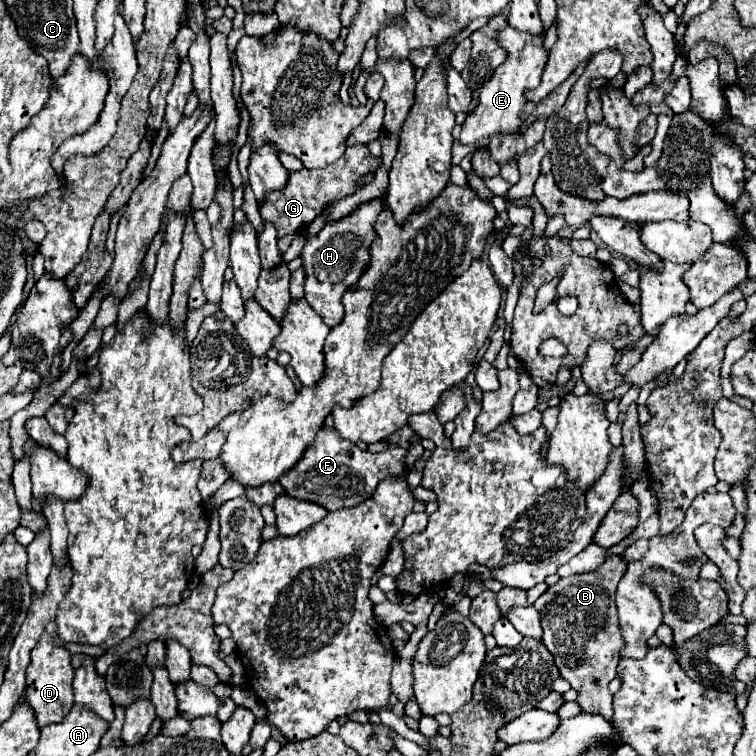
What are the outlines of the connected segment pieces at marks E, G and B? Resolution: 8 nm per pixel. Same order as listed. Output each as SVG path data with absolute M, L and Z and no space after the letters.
M507 27L497 33L497 43L505 49L507 59L503 65L495 69L493 77L483 85L479 95L479 105L475 107L473 113L467 115L461 127L463 129L459 137L461 143L477 143L479 139L491 137L493 133L515 133L517 129L521 129L519 113L525 107L523 91L537 87L541 81L541 73L547 63L547 49L543 47L543 35L519 33Z
M347 145L345 153L333 163L323 169L299 169L299 171L289 171L289 181L283 189L275 193L267 193L259 201L259 211L263 221L269 221L277 229L277 237L281 239L283 235L295 233L299 229L305 229L329 203L339 201L347 195L353 195L355 189L359 187L359 179L365 177L367 173L375 173L381 164L379 157L373 157L367 149L367 145Z
M619 555L607 557L607 561L591 573L559 579L533 605L541 615L541 641L553 655L561 677L577 691L575 703L583 713L595 713L607 721L613 721L613 693L607 685L617 677L617 653L623 649L613 593L625 571L627 565Z

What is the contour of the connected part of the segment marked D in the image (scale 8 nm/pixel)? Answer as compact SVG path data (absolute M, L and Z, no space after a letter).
M49 621L45 627L41 639L37 641L33 653L31 653L31 665L27 669L27 687L25 687L25 697L27 703L33 707L37 715L37 725L45 727L49 723L57 723L69 713L73 707L73 667L69 663L71 653L53 641L53 635L57 635L57 625L55 621Z

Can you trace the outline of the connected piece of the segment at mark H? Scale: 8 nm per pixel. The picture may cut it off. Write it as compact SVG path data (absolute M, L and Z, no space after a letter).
M379 199L363 203L349 217L327 223L319 235L309 237L303 247L303 269L305 269L305 299L321 315L323 323L333 327L341 323L343 293L359 281L365 265L369 263L369 245L373 243L373 223L377 215L385 209Z

